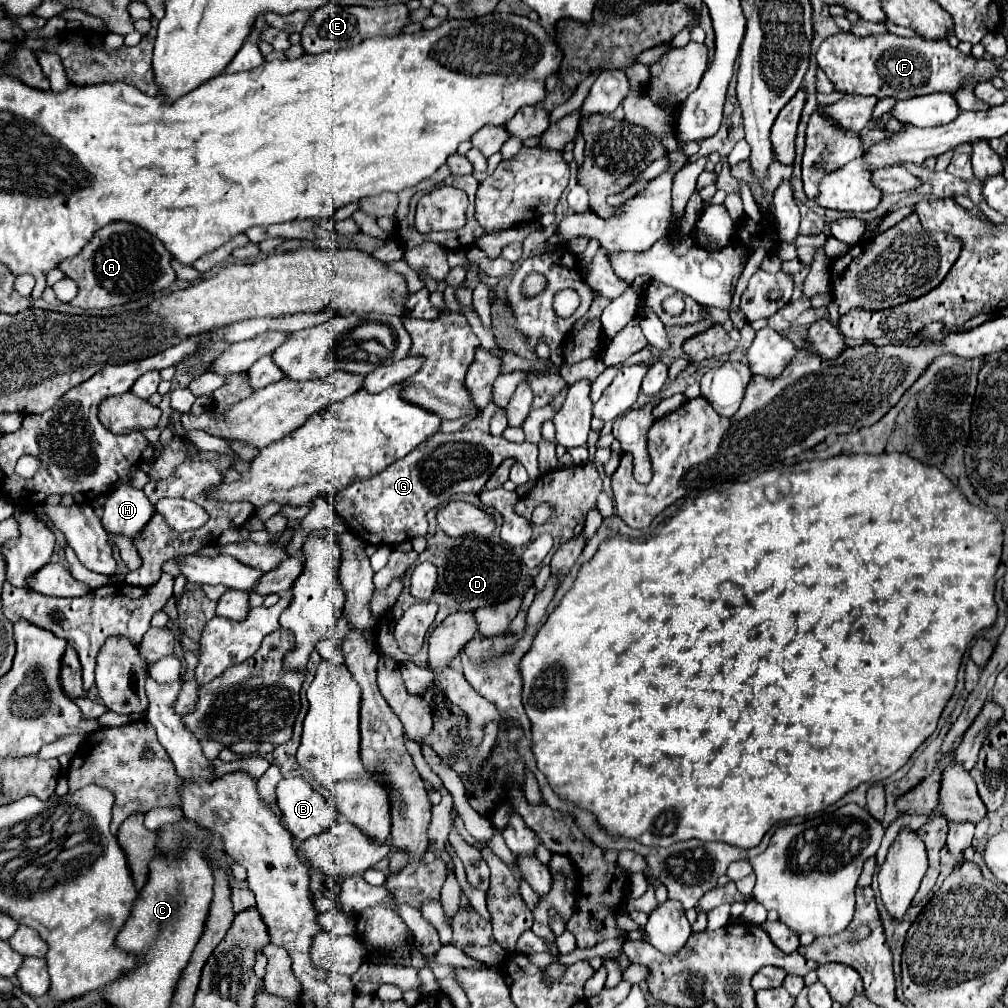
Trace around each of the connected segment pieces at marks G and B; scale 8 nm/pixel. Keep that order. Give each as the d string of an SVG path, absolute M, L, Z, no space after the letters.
M470 428L452 432L452 434L438 432L438 434L432 434L426 442L422 442L422 446L416 446L414 454L408 454L406 458L402 458L402 462L394 462L394 466L388 466L382 474L376 474L374 478L368 478L362 482L354 482L348 488L340 490L336 494L336 512L346 520L346 526L352 530L352 534L356 534L366 544L374 544L374 546L400 544L414 536L426 536L426 532L428 532L426 514L432 508L440 506L454 494L478 494L484 488L484 484L488 482L488 478L494 474L494 470L506 458L514 458L514 460L522 462L532 480L536 480L540 476L538 446L532 442L516 444L516 442L508 442L502 436L492 436L488 432L470 430Z
M302 776L280 780L280 784L276 788L276 806L280 810L282 824L286 826L286 830L292 834L292 838L296 842L302 842L302 840L314 836L314 834L320 834L320 832L328 830L330 826L334 826L336 818L340 816L334 808L330 808L326 804L326 800L322 798L322 794L316 792L312 788L312 784L308 780L304 780Z

